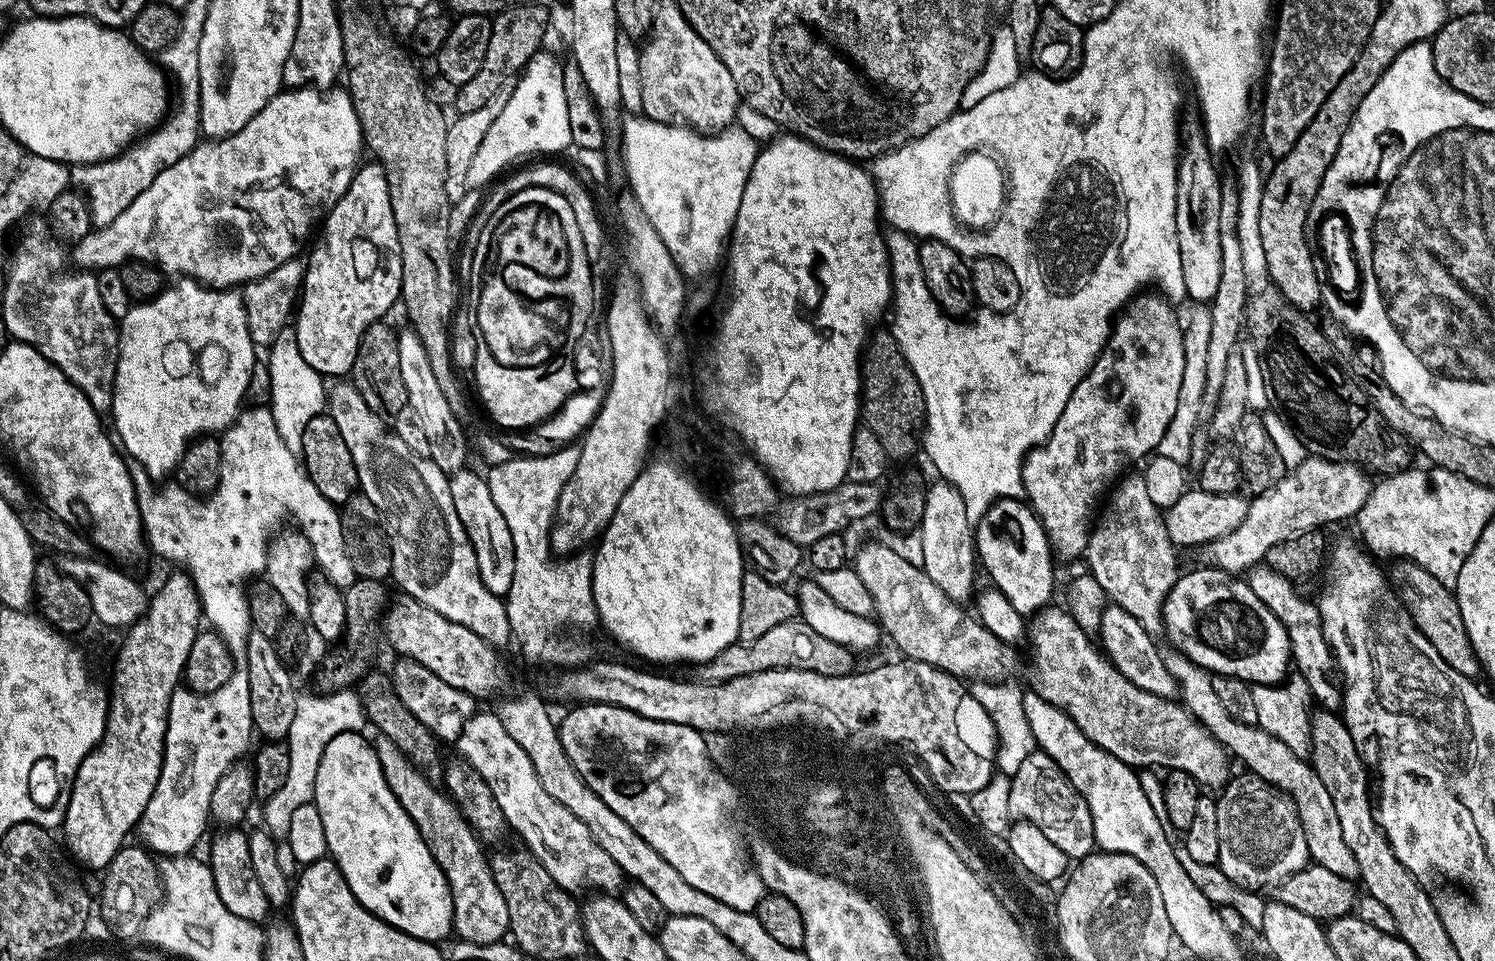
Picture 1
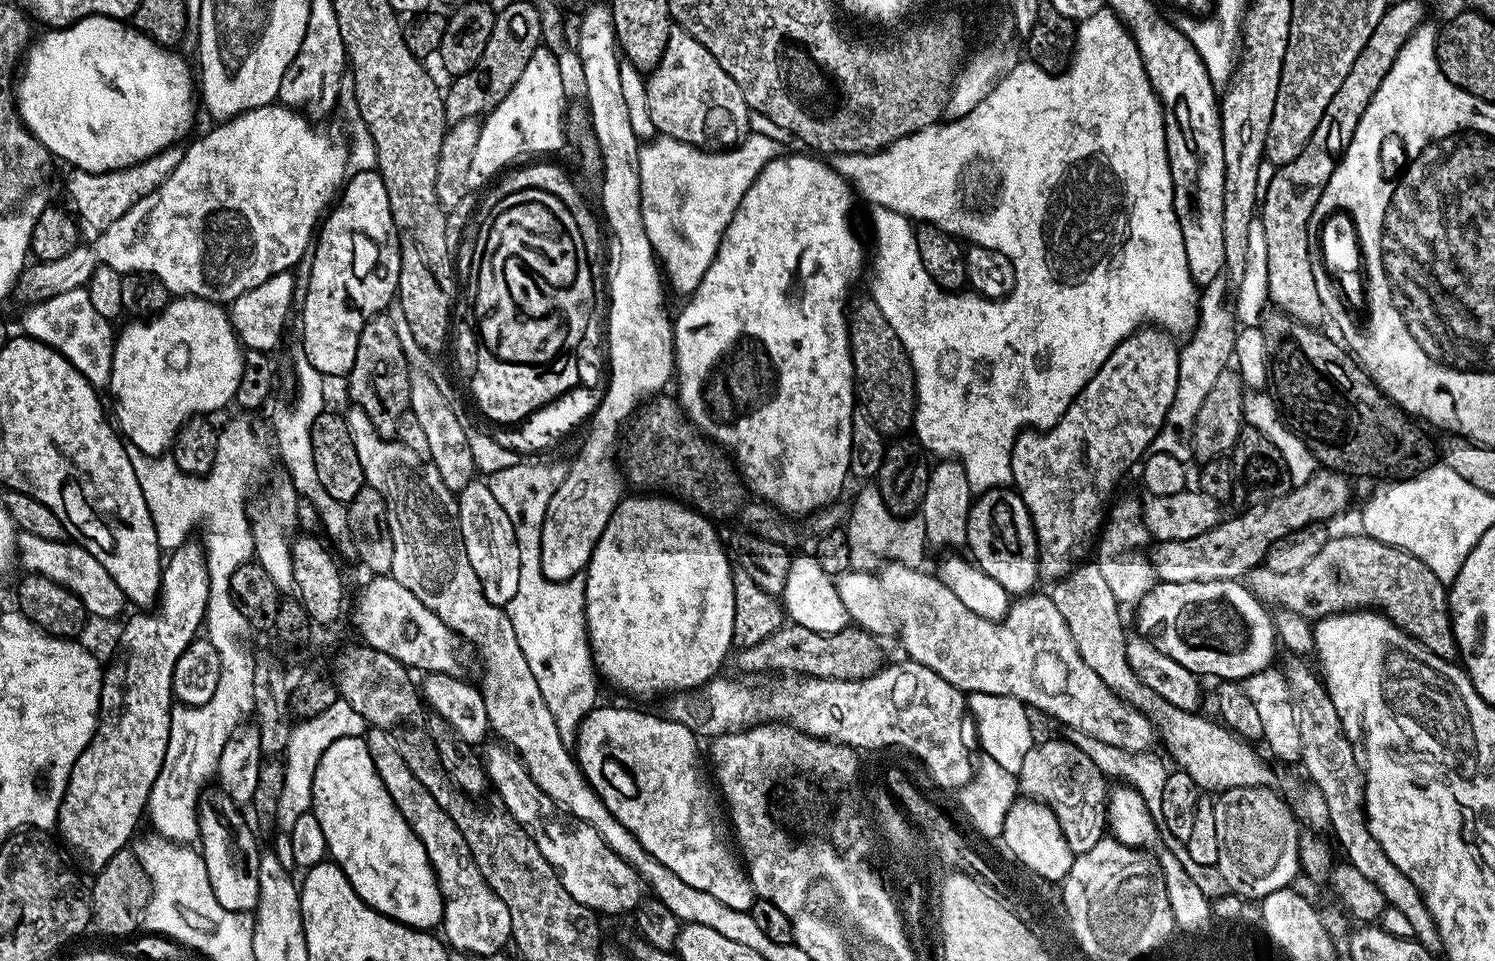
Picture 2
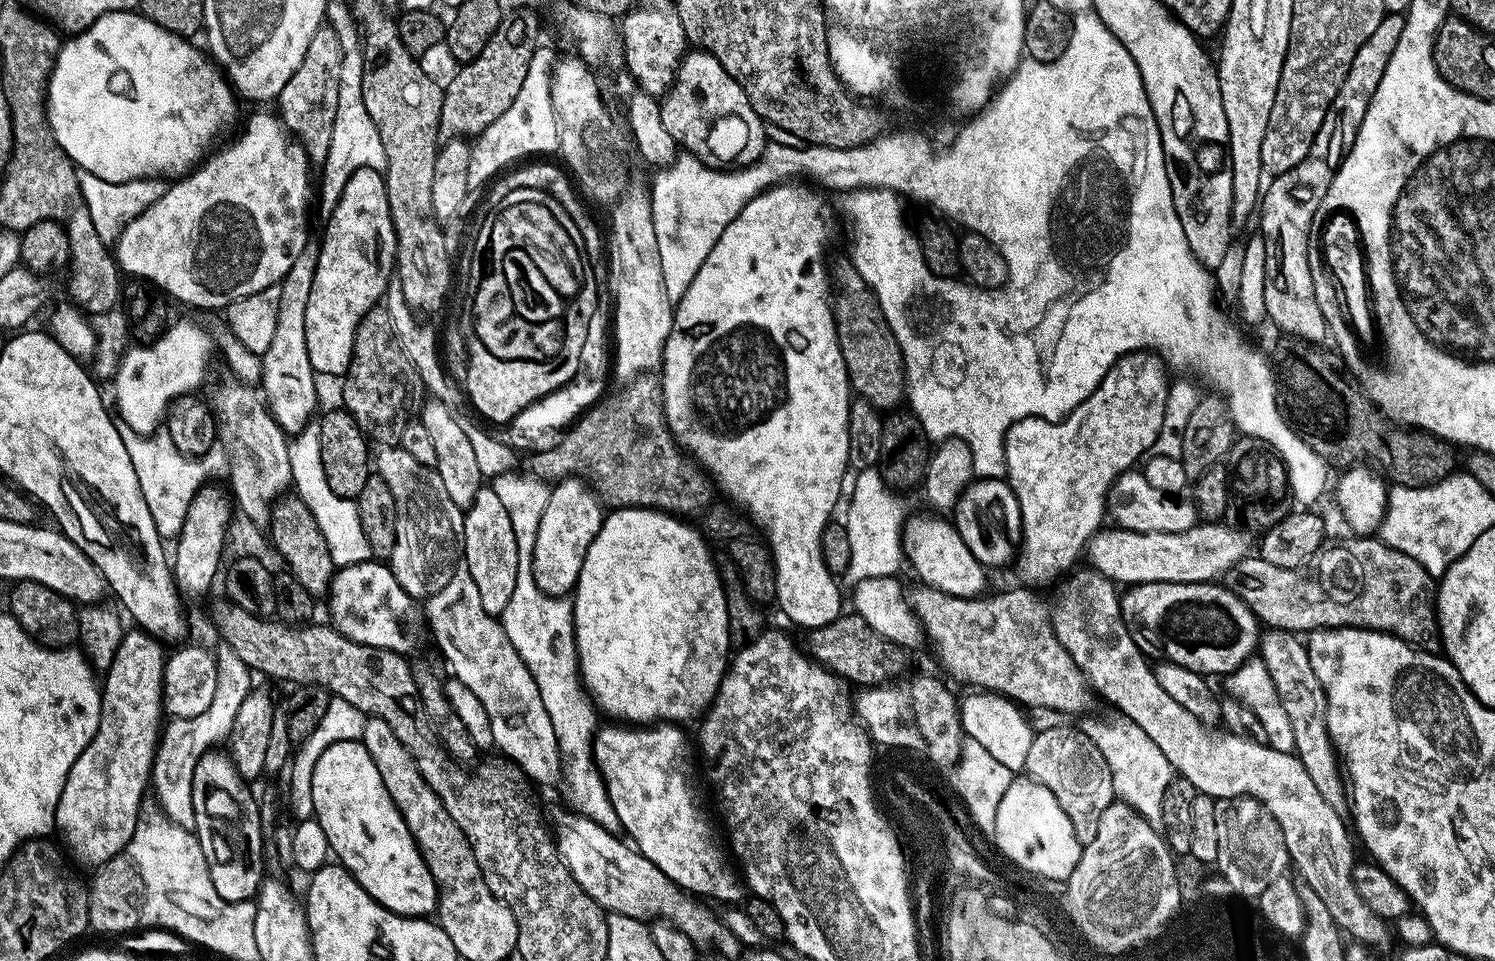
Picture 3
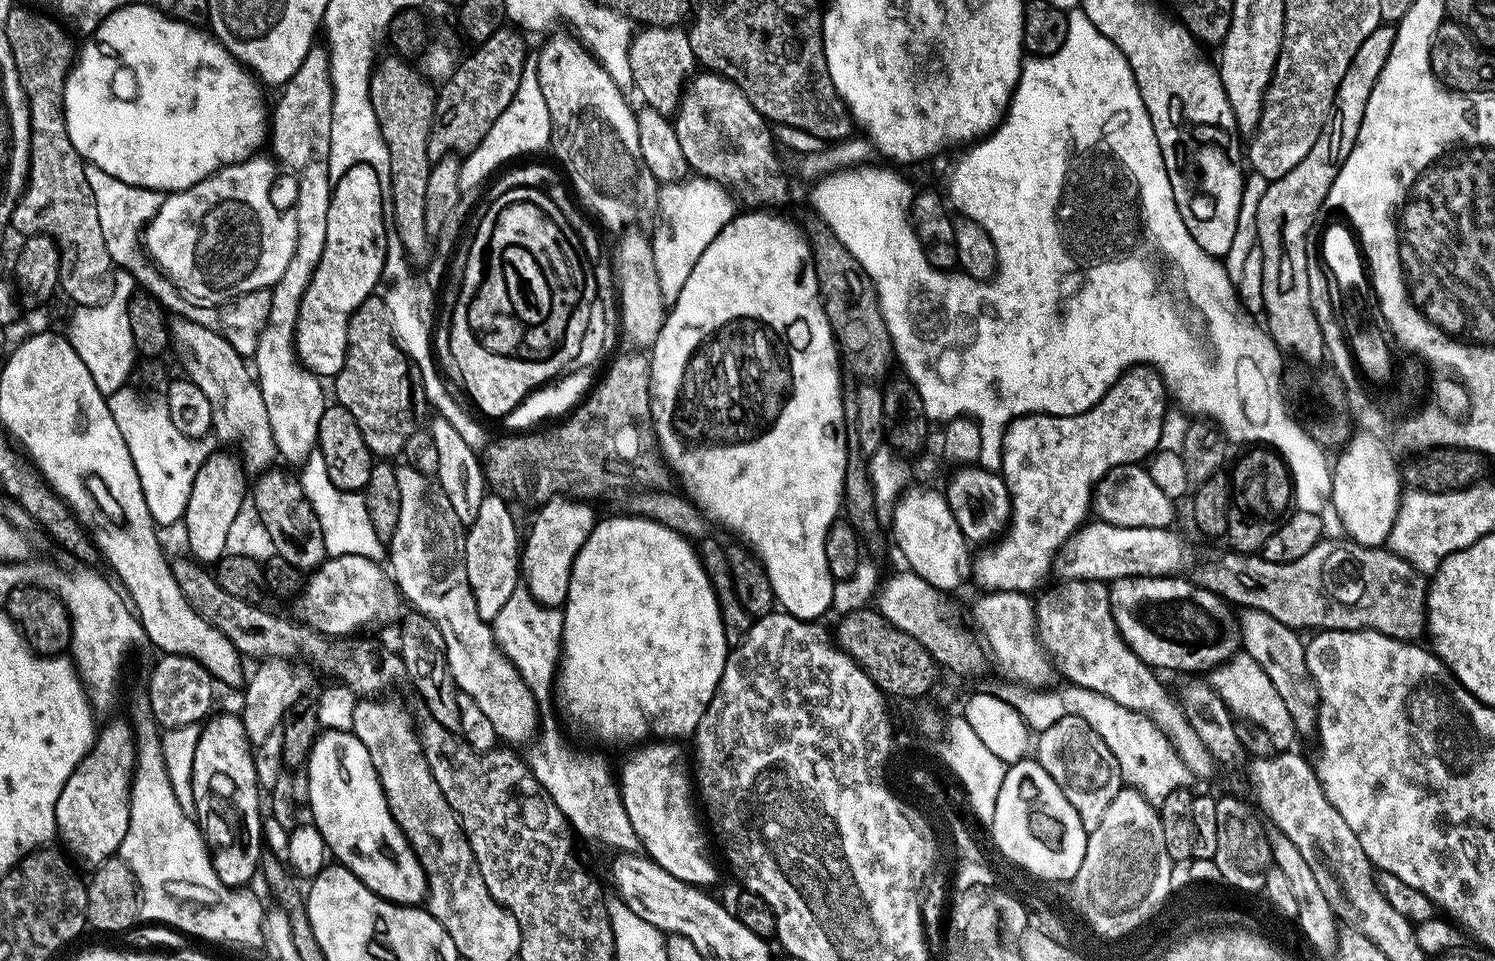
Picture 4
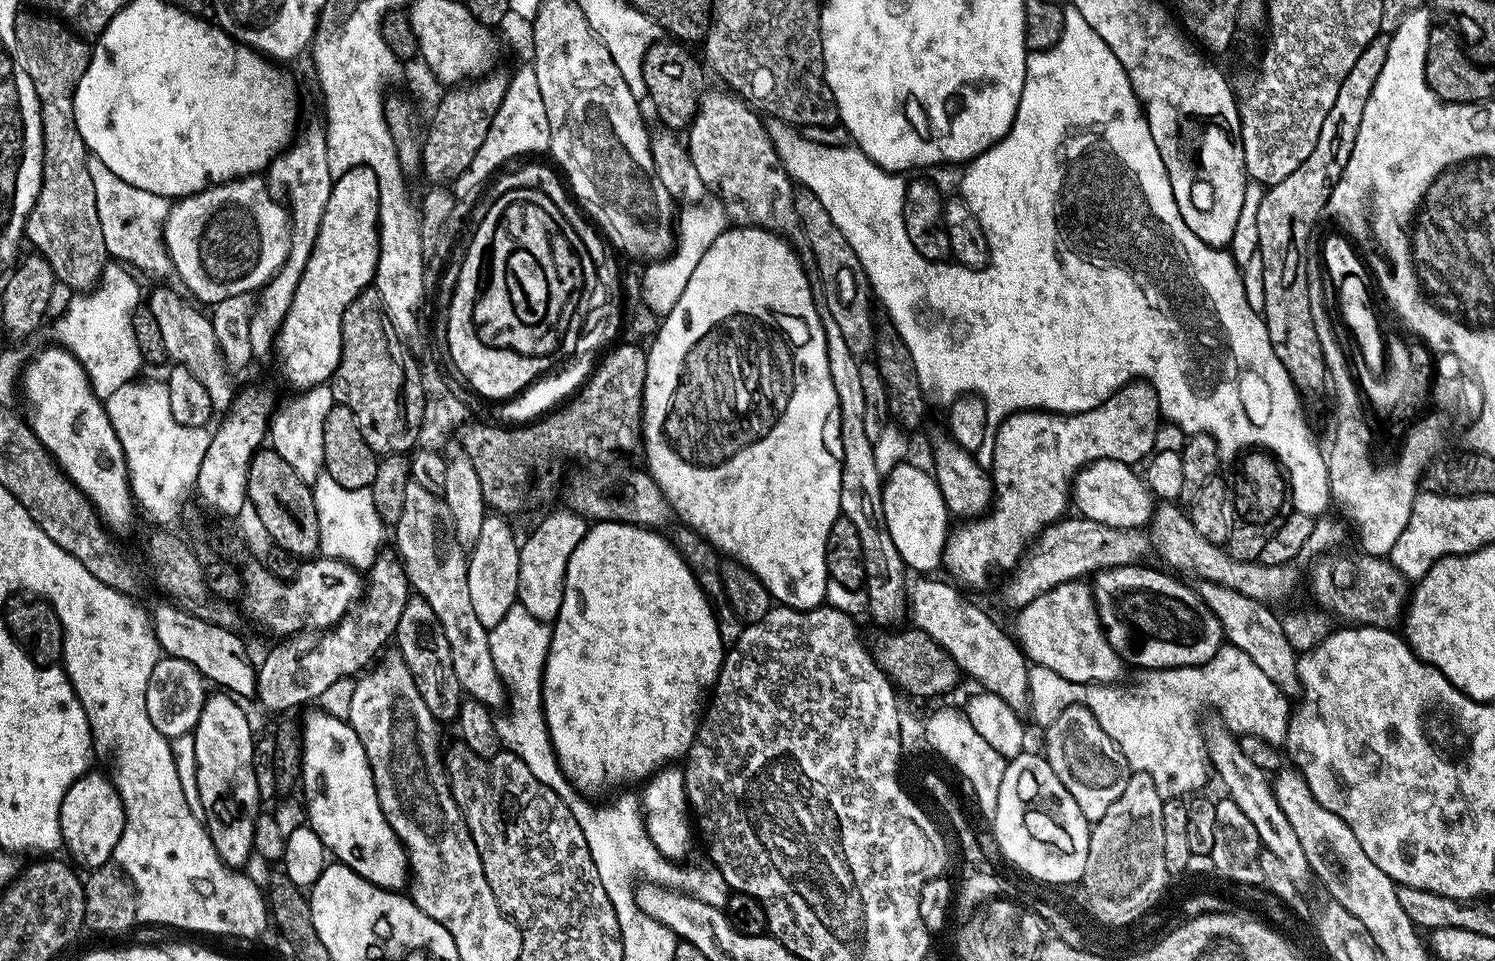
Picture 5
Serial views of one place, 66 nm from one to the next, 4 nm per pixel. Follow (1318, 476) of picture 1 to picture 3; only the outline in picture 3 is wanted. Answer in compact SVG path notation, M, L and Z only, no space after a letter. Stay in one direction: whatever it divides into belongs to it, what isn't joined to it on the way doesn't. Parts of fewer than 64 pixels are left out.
M1198 522L1190 530L1178 534L1127 532L1119 526L1111 527L1105 527L1089 540L1086 556L1087 559L1092 559L1090 564L1095 571L1120 586L1146 582L1163 584L1216 582L1235 564L1245 560L1254 548L1254 540L1252 542L1248 537L1251 535L1239 527L1231 528L1228 522Z

